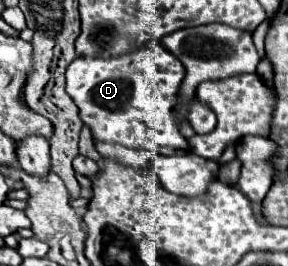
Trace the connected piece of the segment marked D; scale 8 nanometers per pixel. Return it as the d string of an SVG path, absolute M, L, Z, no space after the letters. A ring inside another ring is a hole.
M151 40L145 48L139 48L135 52L121 54L117 58L95 58L95 56L77 56L71 66L67 68L67 94L75 98L77 106L81 108L81 120L91 128L93 140L103 142L117 142L127 148L147 148L155 150L159 154L187 154L189 144L179 132L177 126L177 114L173 108L181 102L179 90L181 82L185 78L183 64L163 48L161 42Z

